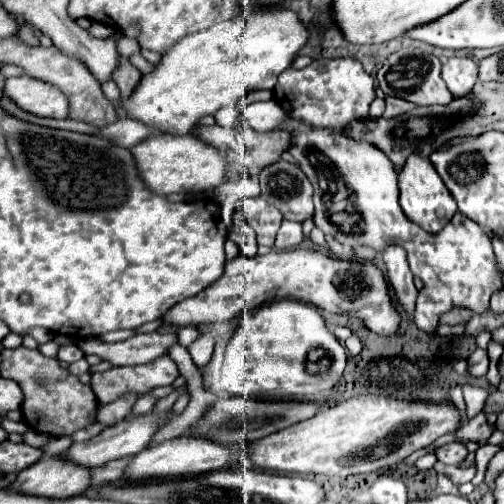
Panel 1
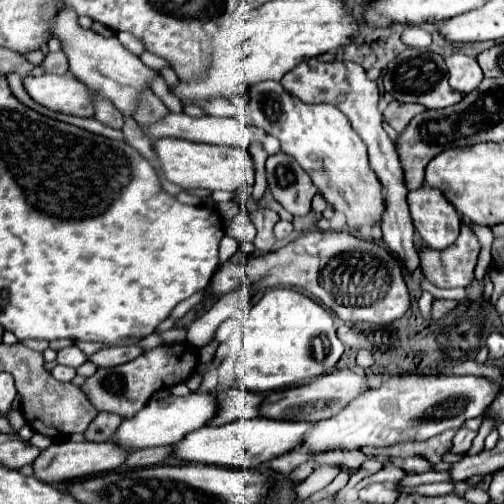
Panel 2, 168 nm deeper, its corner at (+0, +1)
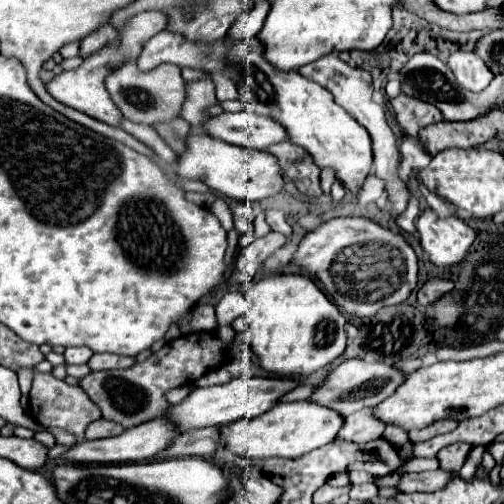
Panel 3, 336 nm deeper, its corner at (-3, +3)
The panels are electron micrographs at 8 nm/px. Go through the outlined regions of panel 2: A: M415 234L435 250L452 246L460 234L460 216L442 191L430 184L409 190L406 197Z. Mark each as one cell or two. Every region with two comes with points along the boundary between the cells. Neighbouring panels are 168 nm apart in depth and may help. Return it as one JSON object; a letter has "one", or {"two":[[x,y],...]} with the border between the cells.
{"A":"one"}

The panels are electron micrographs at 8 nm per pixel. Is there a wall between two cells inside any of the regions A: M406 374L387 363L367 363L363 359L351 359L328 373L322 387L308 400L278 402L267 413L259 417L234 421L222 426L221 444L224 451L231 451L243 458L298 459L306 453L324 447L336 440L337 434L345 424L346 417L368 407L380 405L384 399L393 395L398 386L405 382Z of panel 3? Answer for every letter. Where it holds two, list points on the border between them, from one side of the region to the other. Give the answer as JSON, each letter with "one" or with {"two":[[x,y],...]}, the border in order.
{"A":{"two":[[308,400],[333,408],[345,418]]}}

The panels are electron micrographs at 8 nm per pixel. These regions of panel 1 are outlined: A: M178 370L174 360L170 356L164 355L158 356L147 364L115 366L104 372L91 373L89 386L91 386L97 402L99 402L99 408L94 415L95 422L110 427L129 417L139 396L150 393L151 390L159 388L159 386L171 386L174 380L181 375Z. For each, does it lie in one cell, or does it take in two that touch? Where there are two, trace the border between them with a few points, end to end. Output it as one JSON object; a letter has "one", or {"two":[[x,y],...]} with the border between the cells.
{"A":{"two":[[139,395],[129,392],[113,401],[99,405]]}}

